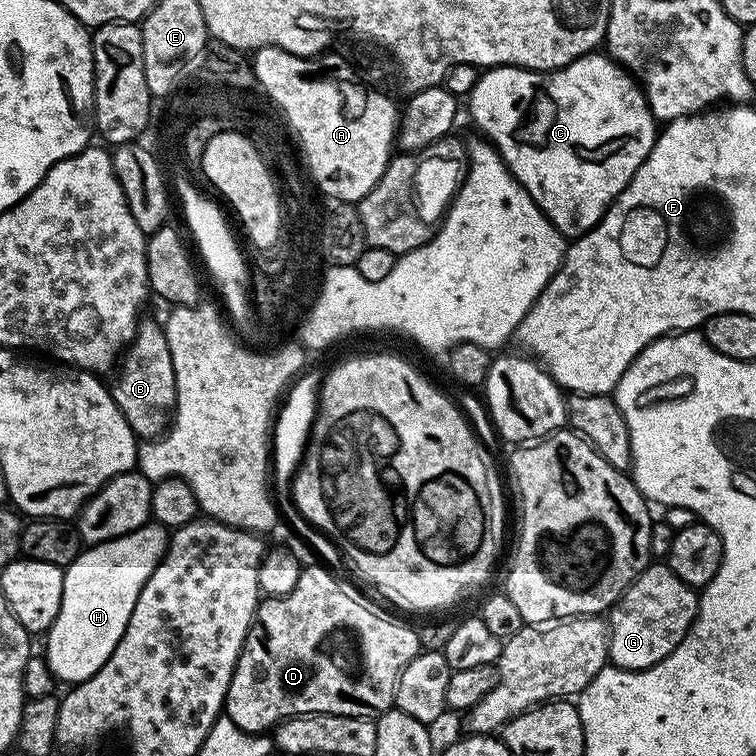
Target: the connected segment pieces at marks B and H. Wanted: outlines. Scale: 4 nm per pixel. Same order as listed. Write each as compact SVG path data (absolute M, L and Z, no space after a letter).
M141 323L137 327L136 335L132 337L131 344L119 361L115 376L116 385L113 383L110 391L118 410L124 415L132 431L144 442L163 437L176 411L176 379L174 362L170 358L170 346L159 323Z
M149 522L130 534L85 547L80 557L64 569L62 606L58 618L48 628L48 641L42 649L57 681L65 680L65 685L75 686L102 670L110 654L114 654L114 646L118 646L130 614L134 614L134 602L138 602L142 586L146 586L150 574L154 574L166 554L169 535L169 529Z

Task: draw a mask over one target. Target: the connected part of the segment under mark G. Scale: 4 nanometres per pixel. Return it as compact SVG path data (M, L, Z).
M649 563L607 613L609 661L628 672L641 672L643 668L662 662L662 658L686 638L698 609L700 597L697 589L682 582L667 563Z

